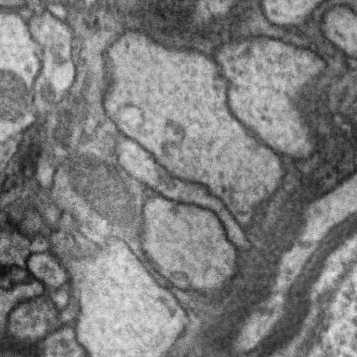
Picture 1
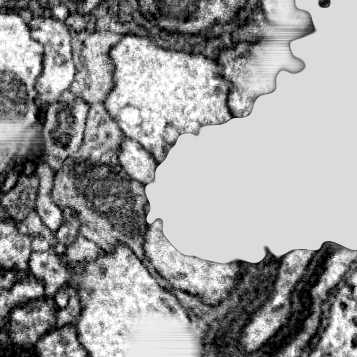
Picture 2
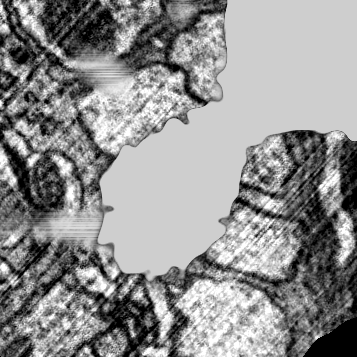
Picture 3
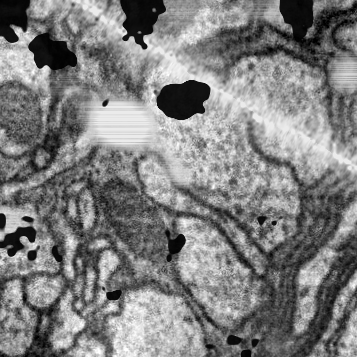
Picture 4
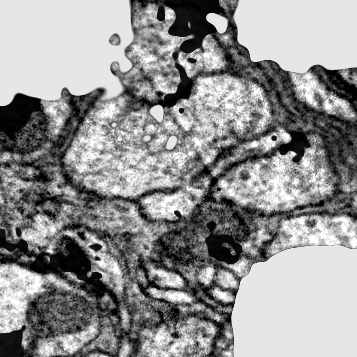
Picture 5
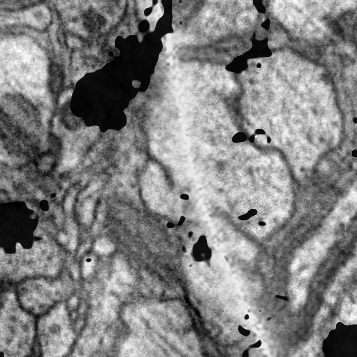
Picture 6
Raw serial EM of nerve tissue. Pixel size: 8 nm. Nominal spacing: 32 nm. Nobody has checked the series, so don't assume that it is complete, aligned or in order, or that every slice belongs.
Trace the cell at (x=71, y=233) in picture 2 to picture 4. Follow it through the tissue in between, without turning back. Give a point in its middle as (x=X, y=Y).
(x=86, y=200)

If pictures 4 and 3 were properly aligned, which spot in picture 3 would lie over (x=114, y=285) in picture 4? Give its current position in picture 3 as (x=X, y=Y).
(x=170, y=303)

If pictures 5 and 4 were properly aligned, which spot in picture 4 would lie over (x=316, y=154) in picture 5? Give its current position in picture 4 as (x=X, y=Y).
(x=256, y=305)

